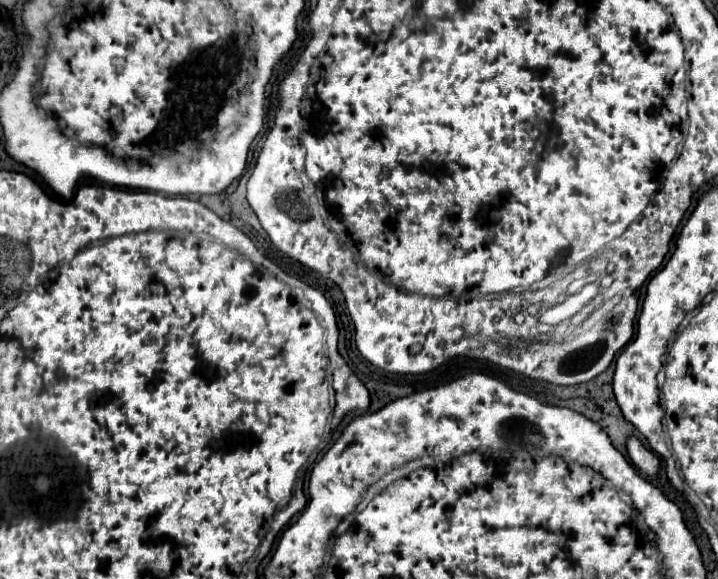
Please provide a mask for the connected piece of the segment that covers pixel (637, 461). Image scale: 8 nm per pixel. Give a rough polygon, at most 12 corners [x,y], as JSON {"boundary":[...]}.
{"boundary":[[632,435],[626,449],[634,465],[656,475],[658,459]]}

